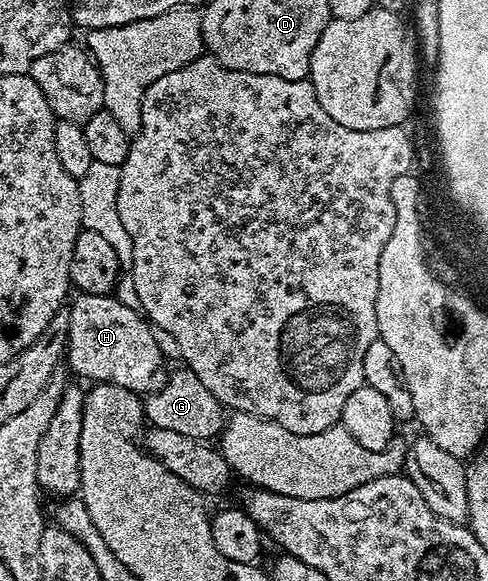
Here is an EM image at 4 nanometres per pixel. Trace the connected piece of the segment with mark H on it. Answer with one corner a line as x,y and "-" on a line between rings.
79,292
70,299
65,366
74,377
76,374
88,378
91,384
104,382
120,386
140,396
156,385
155,373
162,368
165,356
157,348
157,340
153,340
151,323
131,306
118,302
111,294

